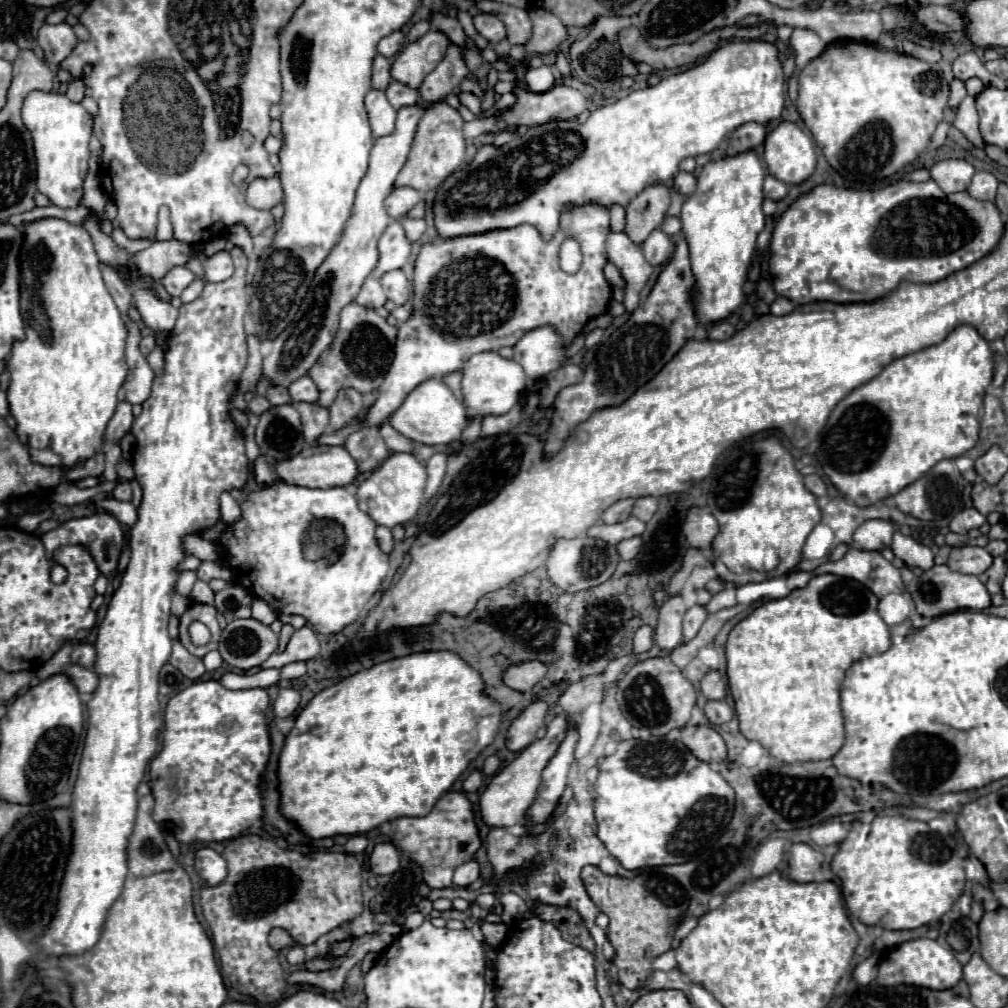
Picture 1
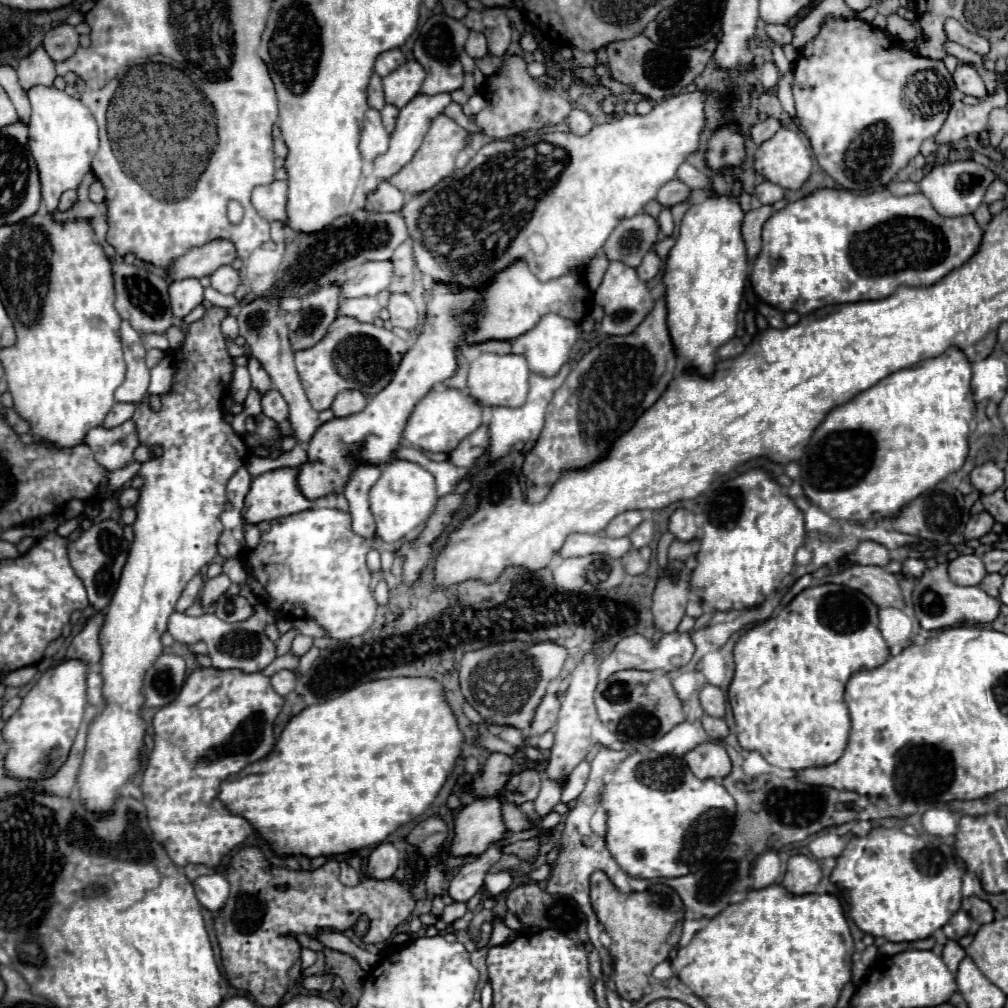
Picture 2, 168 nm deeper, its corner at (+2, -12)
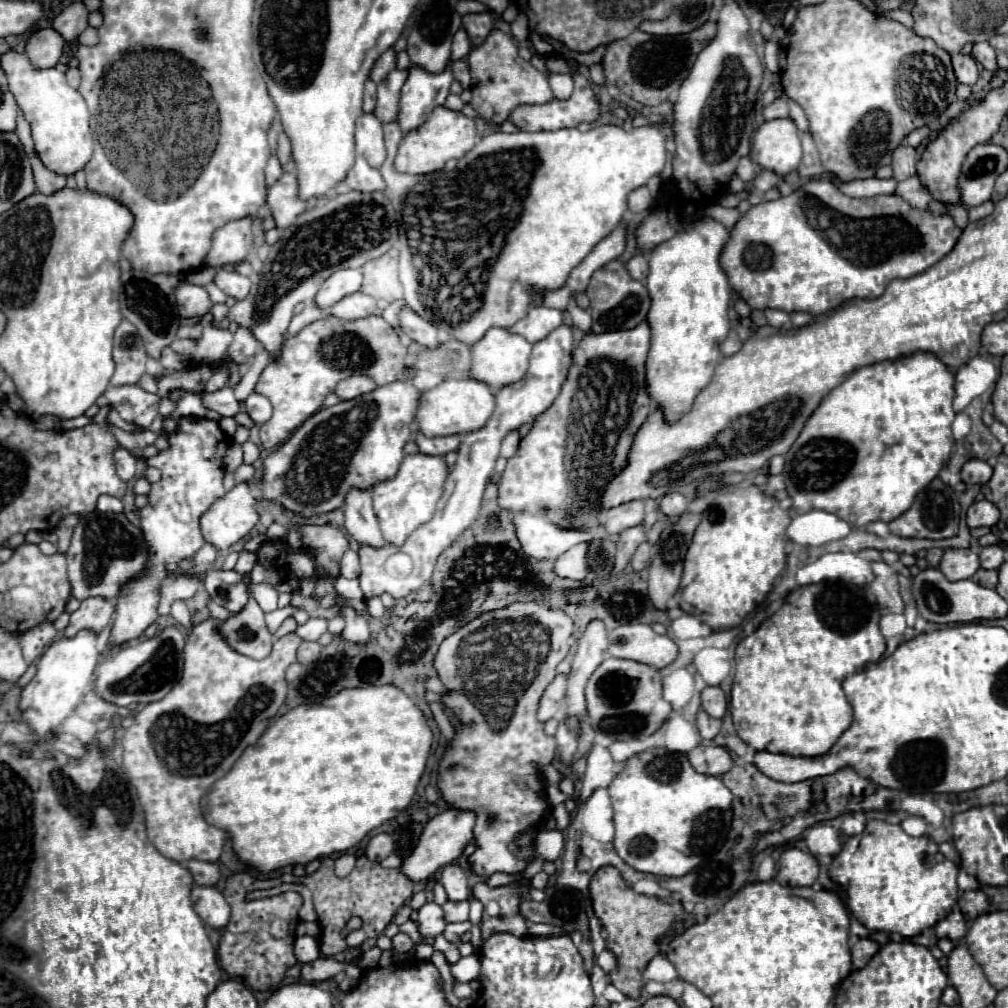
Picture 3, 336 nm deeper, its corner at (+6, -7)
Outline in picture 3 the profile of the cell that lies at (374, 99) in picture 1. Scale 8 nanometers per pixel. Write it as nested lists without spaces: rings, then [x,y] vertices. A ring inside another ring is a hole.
[[[370,113],[356,119],[356,151],[366,157],[370,167],[380,167],[386,157],[382,123]]]

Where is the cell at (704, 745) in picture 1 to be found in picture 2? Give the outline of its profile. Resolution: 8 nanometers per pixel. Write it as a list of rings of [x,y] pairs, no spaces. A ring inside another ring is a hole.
[[[720,742],[698,744],[684,756],[688,768],[698,778],[724,778],[730,774],[730,758]]]

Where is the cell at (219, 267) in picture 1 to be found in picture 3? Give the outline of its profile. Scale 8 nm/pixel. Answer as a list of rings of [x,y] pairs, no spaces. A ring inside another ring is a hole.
[[[218,271],[216,281],[214,281],[228,297],[234,297],[236,301],[244,299],[250,291],[250,279],[240,275],[240,273],[230,273],[230,271]]]

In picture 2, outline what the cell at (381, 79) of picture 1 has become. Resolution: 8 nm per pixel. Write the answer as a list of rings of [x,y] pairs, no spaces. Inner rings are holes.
[[[372,74],[370,78],[370,84],[368,84],[368,104],[376,110],[384,108],[386,100],[384,100],[384,90],[382,90],[382,78]]]

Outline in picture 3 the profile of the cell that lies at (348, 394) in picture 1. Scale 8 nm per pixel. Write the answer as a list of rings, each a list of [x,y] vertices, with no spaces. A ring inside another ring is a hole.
[[[356,375],[356,377],[348,377],[348,379],[342,379],[338,385],[336,385],[336,395],[340,399],[354,399],[358,395],[364,395],[364,393],[370,393],[376,389],[376,383],[372,383],[372,379],[368,379],[366,375]]]

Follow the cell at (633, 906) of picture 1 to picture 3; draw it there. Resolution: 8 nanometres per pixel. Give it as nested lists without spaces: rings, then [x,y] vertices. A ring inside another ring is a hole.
[[[602,867],[594,873],[590,881],[590,897],[592,897],[596,917],[602,921],[604,929],[608,931],[608,939],[606,939],[608,949],[618,959],[620,975],[610,975],[612,985],[616,985],[624,995],[638,999],[642,989],[642,971],[646,969],[650,959],[658,953],[658,939],[666,933],[670,923],[674,921],[670,903],[658,897],[634,893],[632,887],[626,885],[626,881],[622,879],[616,867]]]

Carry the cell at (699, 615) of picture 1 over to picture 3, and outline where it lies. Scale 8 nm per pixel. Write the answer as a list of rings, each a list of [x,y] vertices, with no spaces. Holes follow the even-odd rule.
[[[628,623],[624,627],[616,627],[608,633],[608,641],[608,655],[646,663],[656,669],[670,665],[678,655],[676,643],[668,635],[654,633],[650,625]]]

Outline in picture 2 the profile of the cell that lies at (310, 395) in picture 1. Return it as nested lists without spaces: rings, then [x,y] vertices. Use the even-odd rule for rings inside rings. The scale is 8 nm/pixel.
[[[270,390],[262,398],[262,412],[276,422],[284,422],[288,420],[288,402],[284,400],[284,396],[280,396],[280,392]]]

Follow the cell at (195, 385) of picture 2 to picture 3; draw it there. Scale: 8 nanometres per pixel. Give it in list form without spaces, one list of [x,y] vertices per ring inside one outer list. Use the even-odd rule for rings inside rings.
[[[180,417],[176,433],[170,437],[170,449],[146,459],[150,467],[158,467],[162,471],[162,479],[154,483],[152,491],[148,493],[148,505],[140,509],[140,527],[150,547],[150,561],[144,575],[124,585],[116,599],[116,619],[110,629],[110,645],[138,639],[144,629],[156,621],[160,585],[178,569],[184,559],[194,557],[194,553],[204,545],[200,535],[200,517],[216,499],[226,493],[222,479],[224,455],[230,443],[232,439],[218,427],[216,421],[194,421]]]

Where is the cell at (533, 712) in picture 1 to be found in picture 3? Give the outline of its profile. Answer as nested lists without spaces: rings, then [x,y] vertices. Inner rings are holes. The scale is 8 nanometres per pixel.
[[[556,675],[554,681],[546,687],[542,699],[540,699],[540,709],[538,709],[538,719],[544,723],[552,717],[558,715],[558,711],[562,709],[564,705],[564,699],[566,699],[566,681],[568,681],[568,675]]]

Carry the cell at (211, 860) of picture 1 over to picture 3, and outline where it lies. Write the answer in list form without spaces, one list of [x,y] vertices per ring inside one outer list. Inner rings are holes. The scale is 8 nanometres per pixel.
[[[194,885],[192,905],[194,911],[200,915],[204,927],[224,929],[230,921],[230,905],[226,903],[224,895],[216,887]]]

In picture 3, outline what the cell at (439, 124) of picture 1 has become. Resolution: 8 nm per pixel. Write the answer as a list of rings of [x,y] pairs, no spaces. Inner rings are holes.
[[[436,107],[436,111],[432,111],[432,115],[428,117],[428,123],[422,123],[420,127],[416,127],[416,131],[404,135],[394,165],[400,173],[410,173],[410,175],[432,173],[442,169],[448,159],[462,159],[478,143],[478,139],[480,135],[476,131],[474,119],[466,117],[460,111]]]

